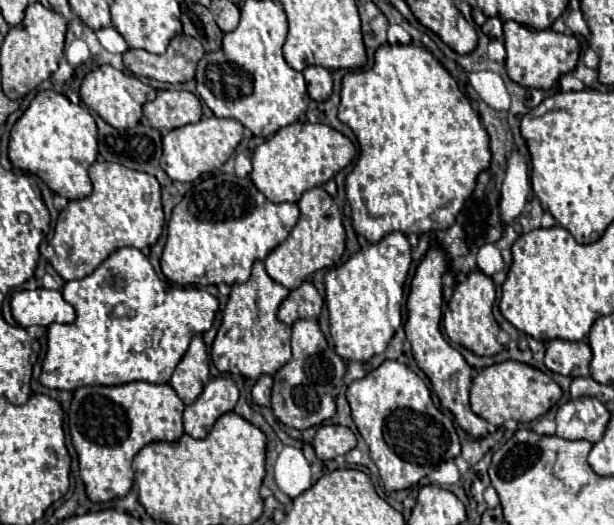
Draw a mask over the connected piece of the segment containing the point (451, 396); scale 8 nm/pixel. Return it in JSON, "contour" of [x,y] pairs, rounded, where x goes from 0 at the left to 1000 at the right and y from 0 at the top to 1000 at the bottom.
{"contour":[[[704,470],[687,501],[678,512],[678,524],[671,531],[671,550],[664,562],[664,615],[661,615],[661,642],[671,653],[671,676],[681,691],[681,699],[697,714],[707,749],[713,752],[720,775],[733,779],[746,802],[746,810],[765,825],[775,836],[795,832],[795,806],[769,787],[765,779],[765,733],[769,733],[769,699],[759,691],[759,684],[730,657],[717,630],[717,608],[720,608],[720,524],[726,516],[726,493],[723,482],[713,470]]]}

